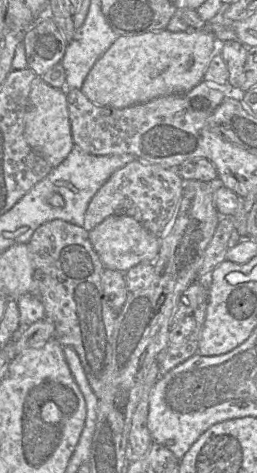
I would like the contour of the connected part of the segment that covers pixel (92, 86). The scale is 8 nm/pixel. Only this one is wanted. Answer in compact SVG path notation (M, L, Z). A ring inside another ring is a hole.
M164 29L139 35L121 35L96 61L84 80L81 91L93 103L113 108L126 108L161 96L186 93L204 80L211 57L217 51L218 42L211 31L172 32Z

